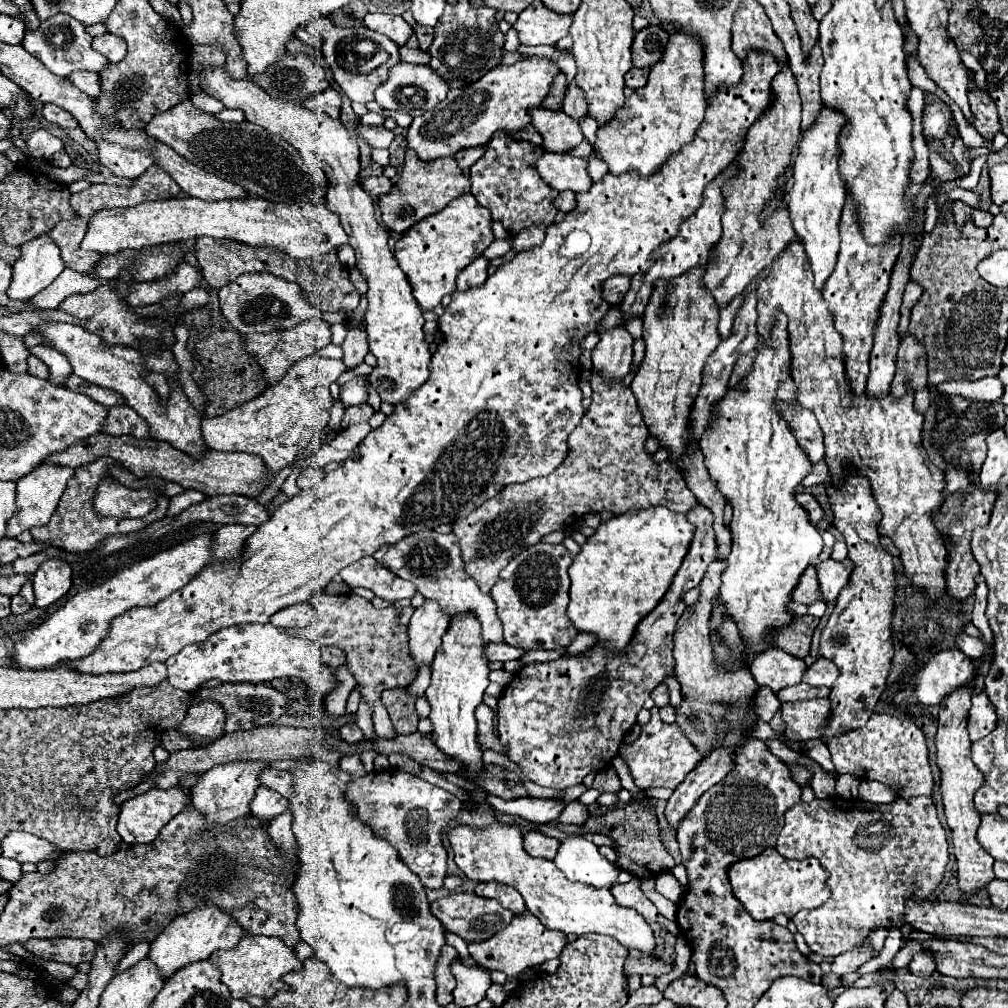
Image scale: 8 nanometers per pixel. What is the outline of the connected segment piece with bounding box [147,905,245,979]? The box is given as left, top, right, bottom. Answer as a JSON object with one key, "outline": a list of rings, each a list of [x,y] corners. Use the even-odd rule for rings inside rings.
{"outline":[[[209,905],[173,919],[173,923],[169,923],[165,931],[151,943],[151,951],[147,957],[151,963],[155,963],[161,977],[169,979],[185,965],[209,959],[209,955],[217,949],[233,949],[243,935],[245,931],[227,913],[219,911],[215,905]]]}

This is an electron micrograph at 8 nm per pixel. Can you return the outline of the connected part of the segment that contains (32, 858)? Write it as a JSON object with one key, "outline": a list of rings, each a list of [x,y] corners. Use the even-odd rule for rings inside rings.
{"outline":[[[9,831],[9,835],[5,835],[1,841],[1,849],[5,857],[19,863],[41,863],[45,859],[57,857],[57,853],[61,851],[57,845],[25,831]]]}

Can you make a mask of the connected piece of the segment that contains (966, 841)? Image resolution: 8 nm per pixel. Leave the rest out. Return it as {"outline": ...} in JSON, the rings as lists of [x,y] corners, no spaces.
{"outline":[[[971,685],[961,687],[953,691],[949,697],[941,701],[939,711],[939,729],[937,729],[937,765],[941,767],[941,793],[943,793],[943,805],[945,805],[945,817],[947,825],[953,833],[953,851],[957,857],[957,879],[959,889],[965,895],[973,895],[979,889],[987,887],[987,883],[995,877],[993,875],[993,859],[991,855],[977,843],[975,833],[979,827],[981,813],[973,807],[973,795],[977,787],[983,783],[983,775],[977,771],[977,767],[971,761],[971,741],[967,735],[967,711],[971,707]]]}

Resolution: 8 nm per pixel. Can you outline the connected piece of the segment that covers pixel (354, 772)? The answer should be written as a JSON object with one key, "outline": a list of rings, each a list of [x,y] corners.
{"outline":[[[345,755],[341,761],[339,761],[339,767],[351,775],[351,779],[357,779],[357,777],[363,777],[365,775],[365,769],[361,765],[361,759],[359,755]]]}

